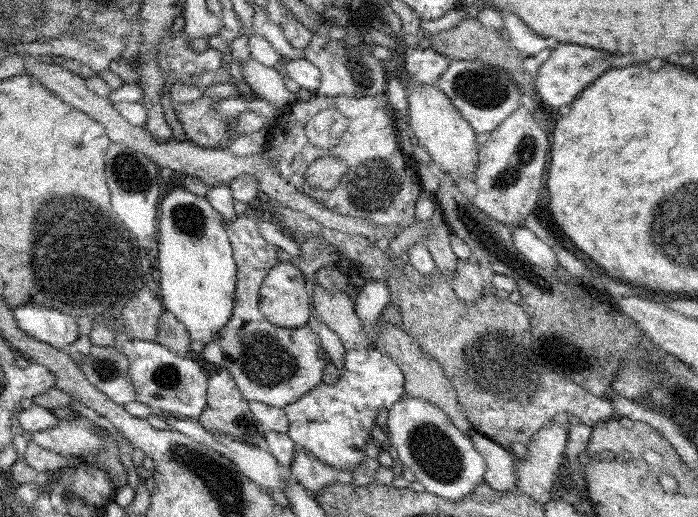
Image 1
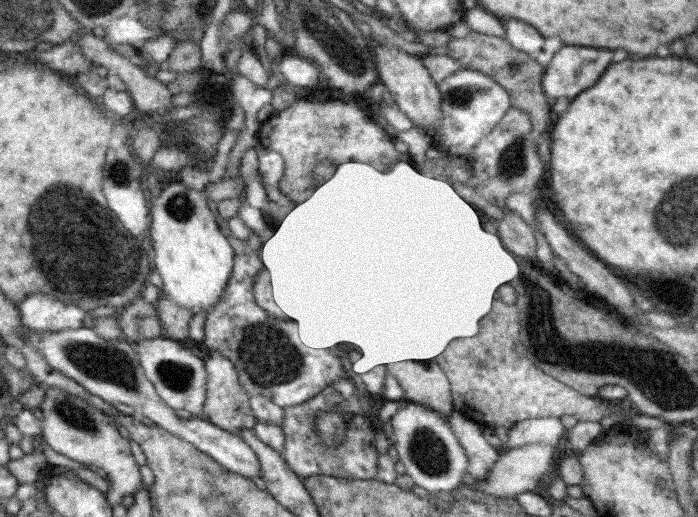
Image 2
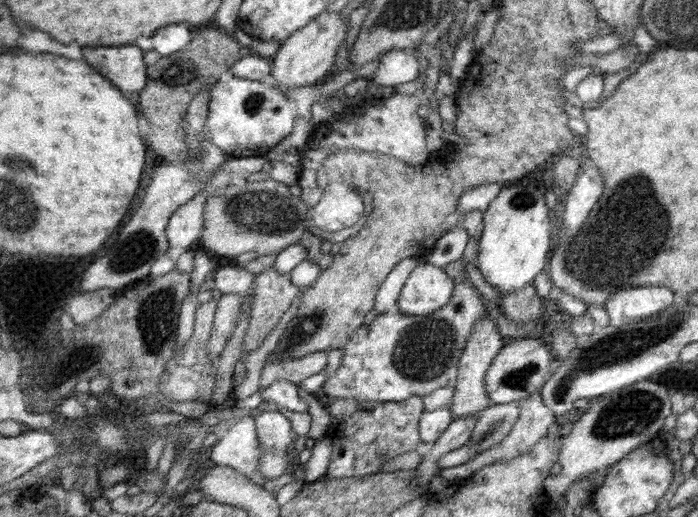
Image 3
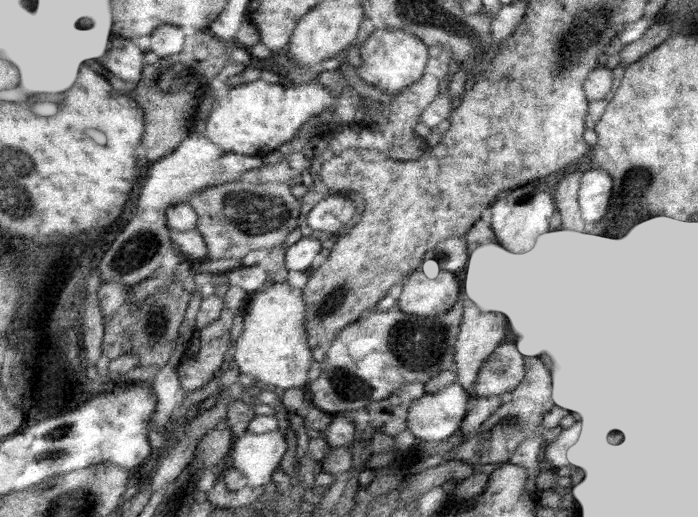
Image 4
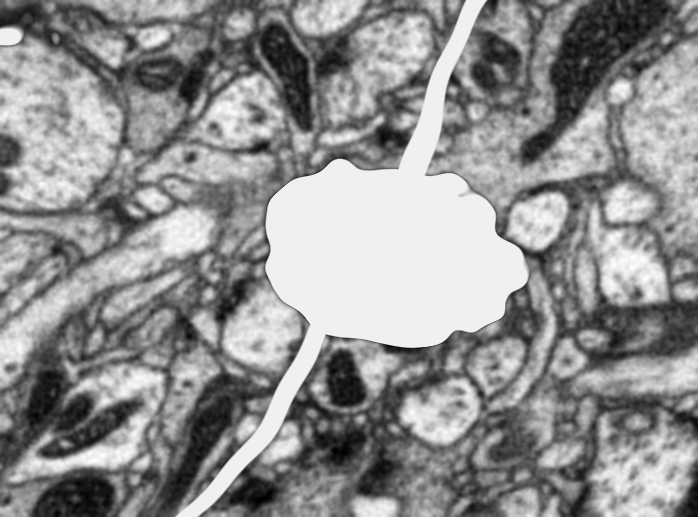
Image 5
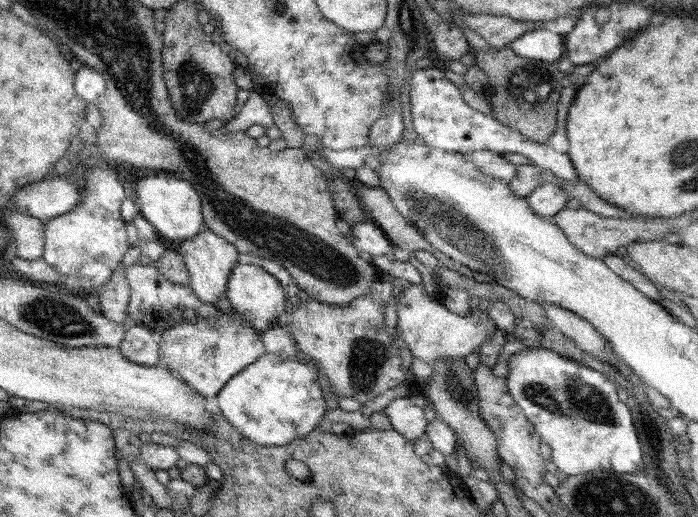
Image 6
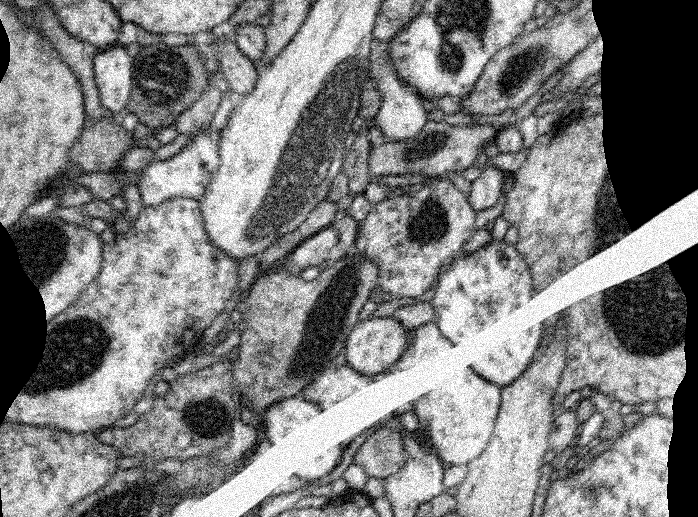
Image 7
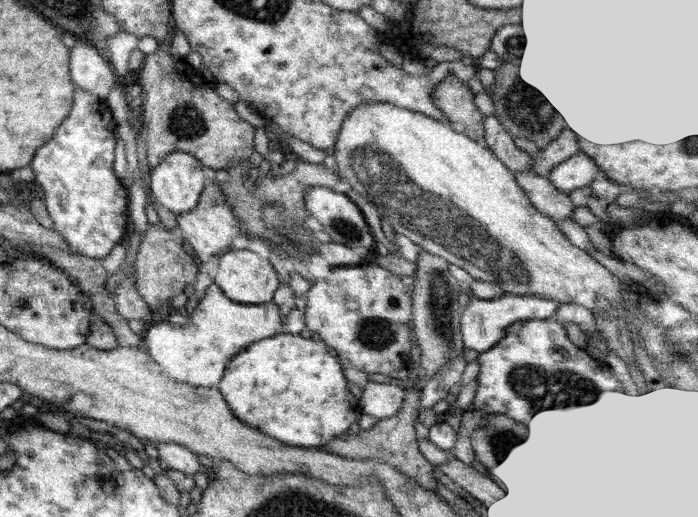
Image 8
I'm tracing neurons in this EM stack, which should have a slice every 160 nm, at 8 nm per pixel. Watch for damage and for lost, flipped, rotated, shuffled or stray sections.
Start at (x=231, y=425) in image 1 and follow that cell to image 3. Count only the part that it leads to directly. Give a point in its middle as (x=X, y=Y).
(x=469, y=398)

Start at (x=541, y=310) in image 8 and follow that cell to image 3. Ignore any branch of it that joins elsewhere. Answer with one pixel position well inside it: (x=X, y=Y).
(x=295, y=371)

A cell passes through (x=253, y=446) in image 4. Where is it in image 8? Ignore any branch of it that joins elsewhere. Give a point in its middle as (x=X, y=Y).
(x=380, y=400)

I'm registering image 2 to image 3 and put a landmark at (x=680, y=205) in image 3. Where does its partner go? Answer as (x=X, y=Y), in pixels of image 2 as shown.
(x=17, y=205)

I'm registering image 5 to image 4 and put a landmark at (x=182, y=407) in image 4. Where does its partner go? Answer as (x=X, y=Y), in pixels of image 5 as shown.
(x=174, y=402)

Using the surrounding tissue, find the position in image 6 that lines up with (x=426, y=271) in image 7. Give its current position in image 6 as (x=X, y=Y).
(x=324, y=338)

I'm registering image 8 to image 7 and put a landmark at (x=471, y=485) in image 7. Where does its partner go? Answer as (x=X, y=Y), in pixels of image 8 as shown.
(x=126, y=356)

